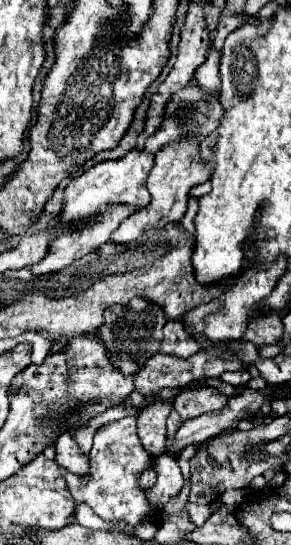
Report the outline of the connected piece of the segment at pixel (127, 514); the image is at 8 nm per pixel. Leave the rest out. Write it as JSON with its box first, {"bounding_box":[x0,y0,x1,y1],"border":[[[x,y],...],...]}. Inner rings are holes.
{"bounding_box":[64,417,160,527],"border":[[[124,417],[120,421],[112,421],[102,425],[96,435],[94,435],[94,445],[92,445],[92,479],[88,485],[80,485],[80,479],[74,473],[64,471],[64,479],[68,483],[68,489],[72,497],[78,501],[82,499],[88,503],[94,513],[104,519],[104,521],[122,521],[126,525],[138,527],[144,523],[144,515],[160,515],[156,507],[150,505],[146,499],[146,491],[140,489],[138,477],[142,471],[146,471],[152,463],[150,453],[142,447],[140,437],[136,433],[136,417]],[[108,477],[108,487],[106,479]]]}

